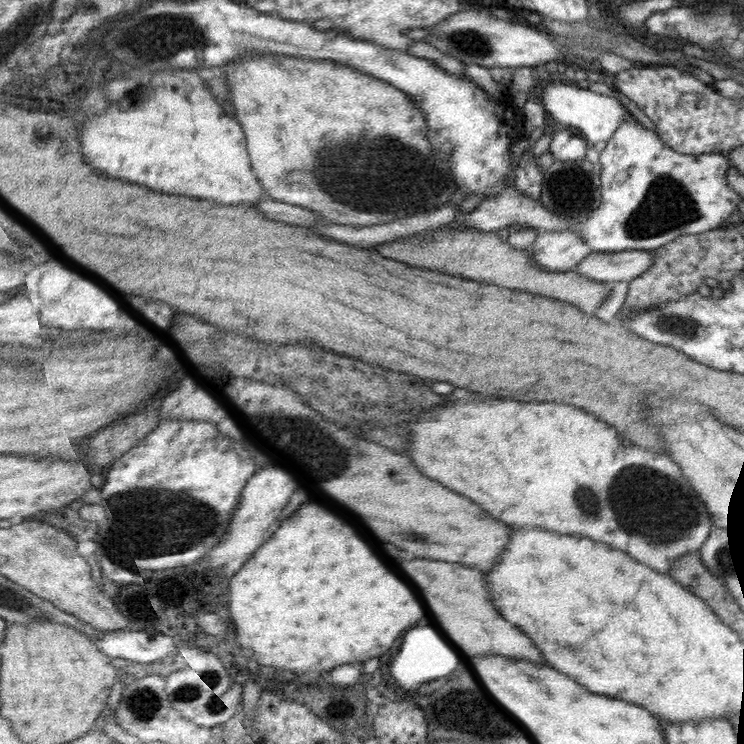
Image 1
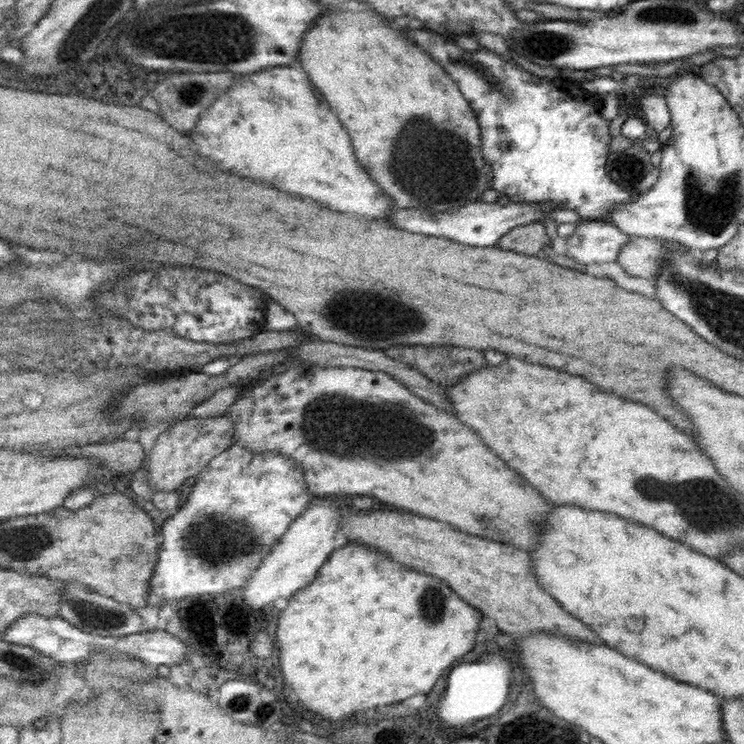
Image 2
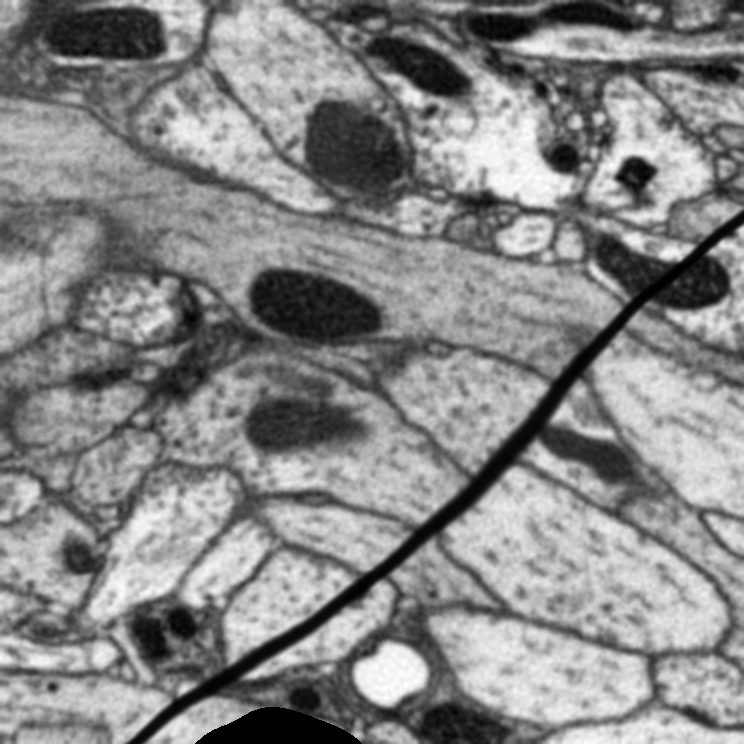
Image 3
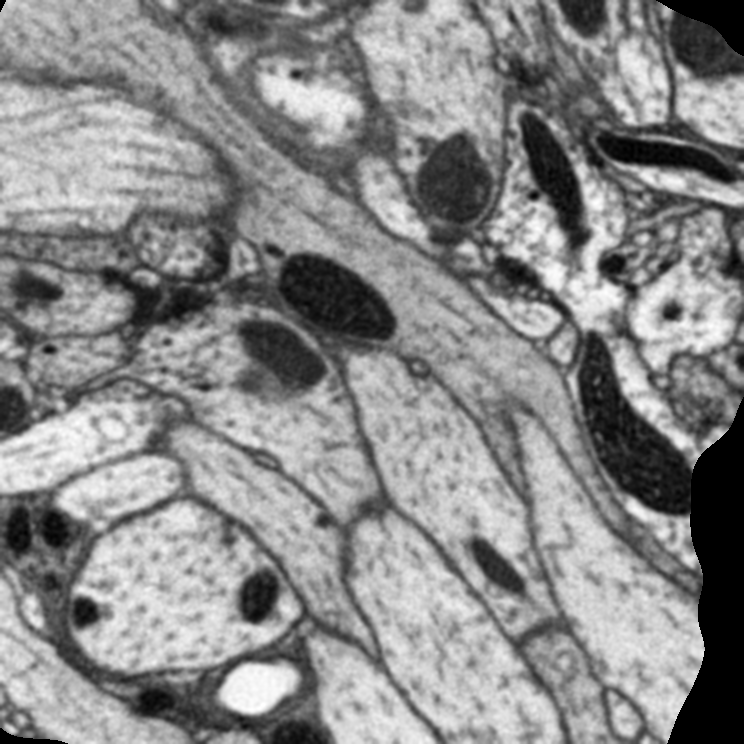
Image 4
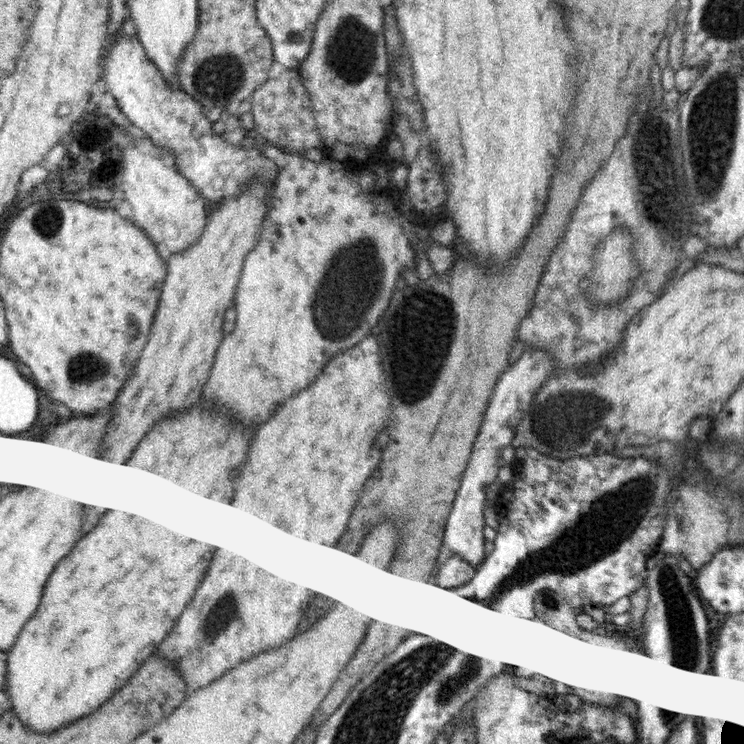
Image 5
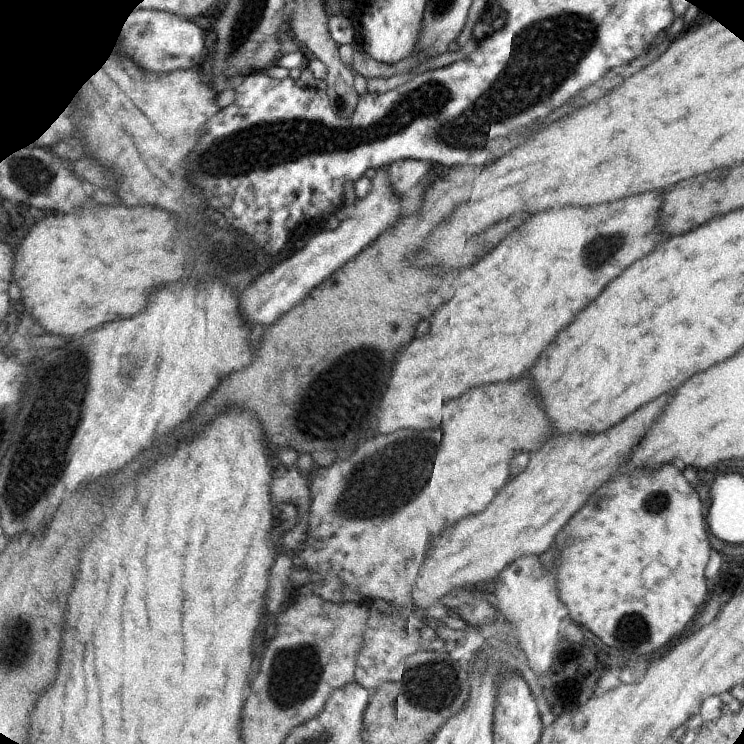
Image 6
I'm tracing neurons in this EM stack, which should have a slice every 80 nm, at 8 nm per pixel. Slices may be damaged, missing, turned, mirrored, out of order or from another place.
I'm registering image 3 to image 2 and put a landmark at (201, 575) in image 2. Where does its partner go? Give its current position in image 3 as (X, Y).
(145, 579)

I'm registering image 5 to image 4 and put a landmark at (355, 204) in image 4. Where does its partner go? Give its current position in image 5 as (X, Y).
(518, 341)

